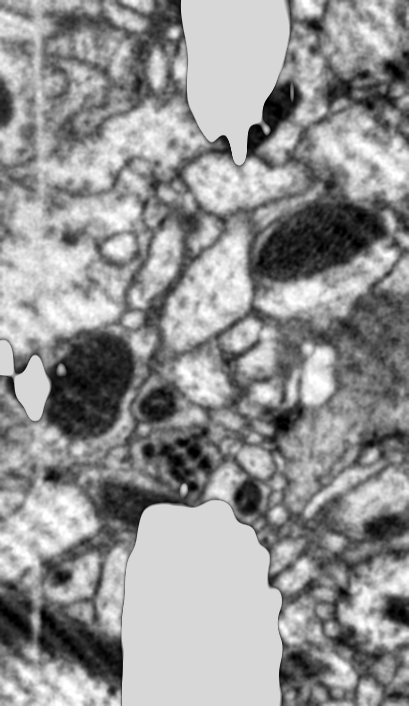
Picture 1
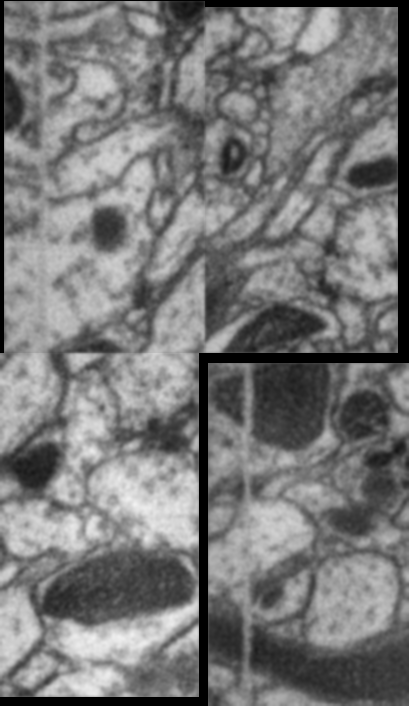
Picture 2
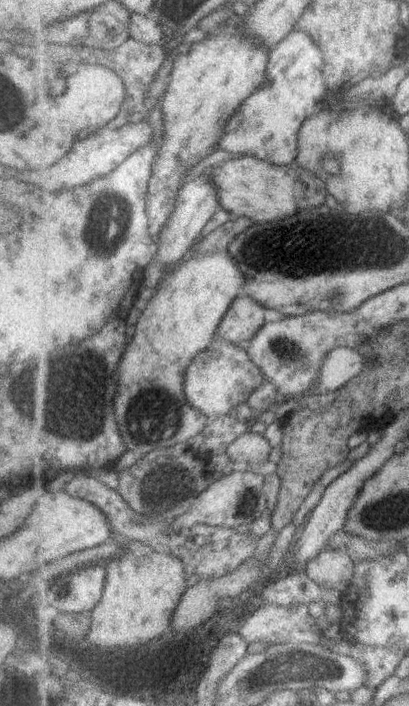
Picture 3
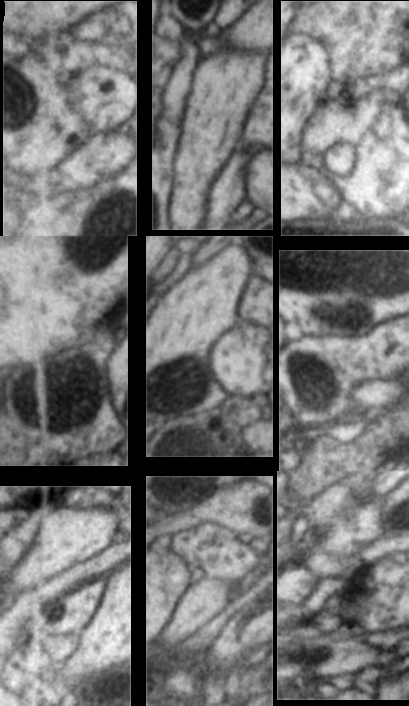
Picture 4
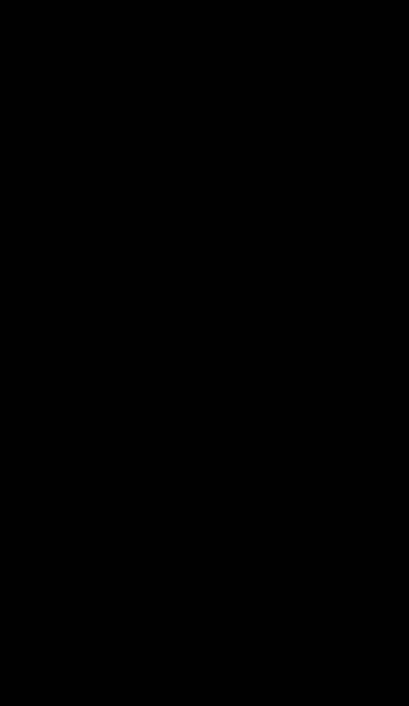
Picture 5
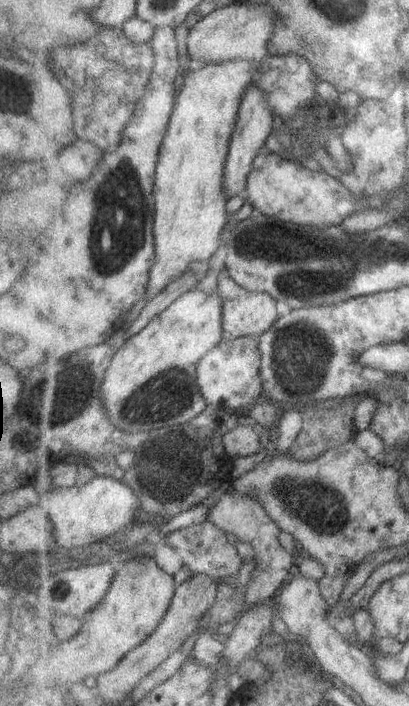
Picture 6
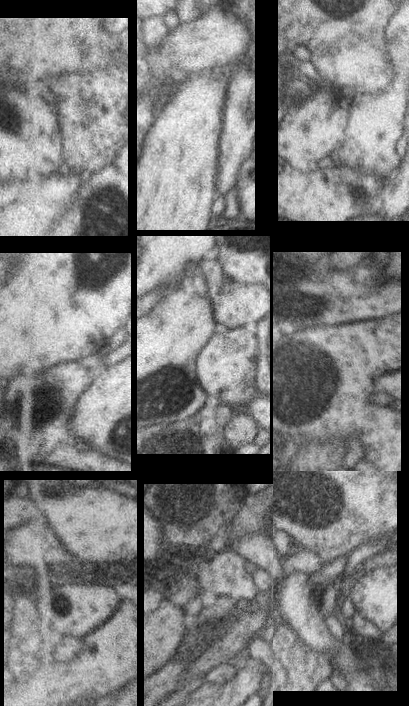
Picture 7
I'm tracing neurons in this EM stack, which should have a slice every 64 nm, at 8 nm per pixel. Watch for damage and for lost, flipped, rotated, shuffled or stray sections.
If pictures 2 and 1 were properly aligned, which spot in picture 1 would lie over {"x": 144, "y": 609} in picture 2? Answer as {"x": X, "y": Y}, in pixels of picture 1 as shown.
{"x": 347, "y": 258}

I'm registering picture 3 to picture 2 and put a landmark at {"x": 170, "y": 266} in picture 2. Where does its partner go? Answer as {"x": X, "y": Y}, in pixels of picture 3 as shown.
{"x": 164, "y": 259}

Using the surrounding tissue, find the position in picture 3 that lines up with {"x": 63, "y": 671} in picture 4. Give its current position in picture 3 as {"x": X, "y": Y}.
{"x": 72, "y": 651}

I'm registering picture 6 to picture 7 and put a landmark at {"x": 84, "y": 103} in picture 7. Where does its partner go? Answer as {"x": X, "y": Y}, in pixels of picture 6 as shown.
{"x": 90, "y": 85}

